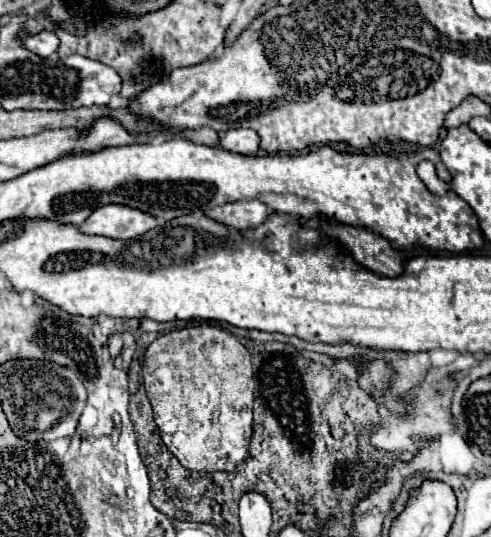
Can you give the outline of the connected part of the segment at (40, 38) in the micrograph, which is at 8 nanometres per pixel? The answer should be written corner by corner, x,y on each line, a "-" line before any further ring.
44,30
44,32
40,32
40,34
28,36
28,38
22,40
22,44
24,44
28,50
32,50
34,54
38,54
40,58
52,56
52,54
58,50
58,46
60,46
58,36
56,36
52,30

